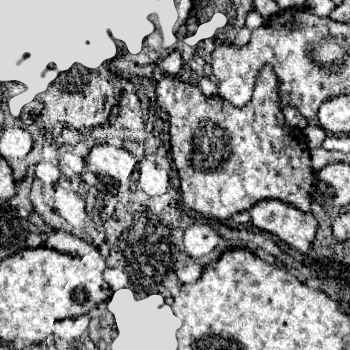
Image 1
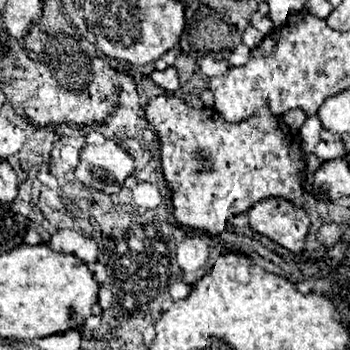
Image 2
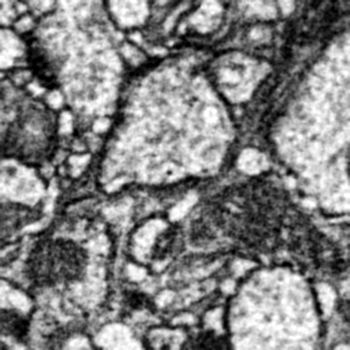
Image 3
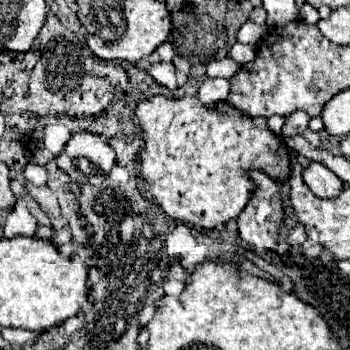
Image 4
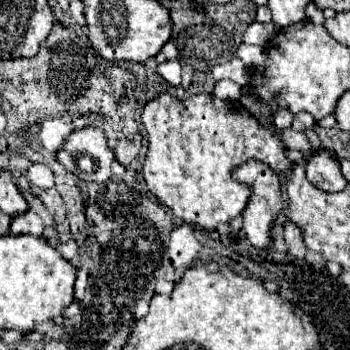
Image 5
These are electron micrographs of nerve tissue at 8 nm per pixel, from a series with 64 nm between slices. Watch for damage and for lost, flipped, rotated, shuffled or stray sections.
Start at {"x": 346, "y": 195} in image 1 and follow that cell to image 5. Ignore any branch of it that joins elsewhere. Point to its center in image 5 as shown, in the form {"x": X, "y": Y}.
{"x": 323, "y": 171}

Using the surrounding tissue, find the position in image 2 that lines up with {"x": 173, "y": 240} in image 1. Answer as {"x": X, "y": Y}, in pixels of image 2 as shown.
{"x": 169, "y": 256}

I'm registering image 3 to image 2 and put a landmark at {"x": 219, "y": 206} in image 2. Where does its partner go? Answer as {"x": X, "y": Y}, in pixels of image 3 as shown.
{"x": 208, "y": 126}

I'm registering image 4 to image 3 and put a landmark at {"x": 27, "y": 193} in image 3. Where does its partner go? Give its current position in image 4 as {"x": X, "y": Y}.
{"x": 142, "y": 35}

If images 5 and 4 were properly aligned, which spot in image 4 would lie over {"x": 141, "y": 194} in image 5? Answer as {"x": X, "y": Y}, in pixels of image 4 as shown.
{"x": 135, "y": 195}

